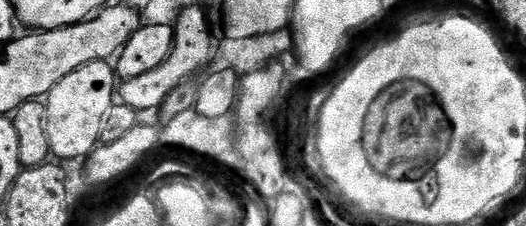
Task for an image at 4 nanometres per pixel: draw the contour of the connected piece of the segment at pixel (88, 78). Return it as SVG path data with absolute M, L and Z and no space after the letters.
M109 62L89 63L76 73L68 73L58 85L50 90L49 95L44 100L46 104L46 120L48 121L48 145L50 146L51 156L55 160L79 159L85 160L94 152L94 148L99 146L102 139L102 126L104 117L108 109L116 102L116 71Z

